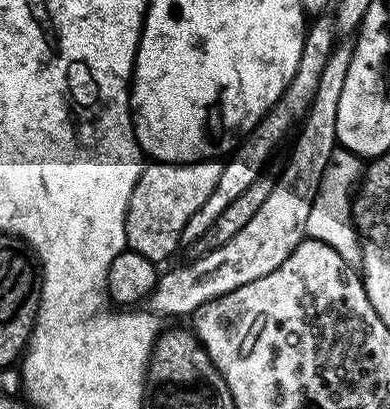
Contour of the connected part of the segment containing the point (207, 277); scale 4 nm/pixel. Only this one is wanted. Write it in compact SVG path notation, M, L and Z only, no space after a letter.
M349 37L338 40L331 55L324 64L323 74L319 77L318 90L312 100L308 115L303 124L296 130L292 138L293 150L289 153L289 162L281 174L276 174L271 195L255 211L251 223L234 235L228 243L223 243L219 251L211 251L194 261L186 260L185 265L177 265L158 276L155 287L147 298L148 312L158 318L185 317L197 312L203 303L215 299L219 295L227 295L227 291L235 291L235 287L243 287L243 283L255 283L255 279L263 279L263 275L271 275L299 243L306 240L305 228L307 215L311 215L311 203L319 191L319 183L323 179L323 171L327 171L327 163L331 163L331 155L339 147L337 139L339 98L346 83L347 70L353 58L354 40Z

